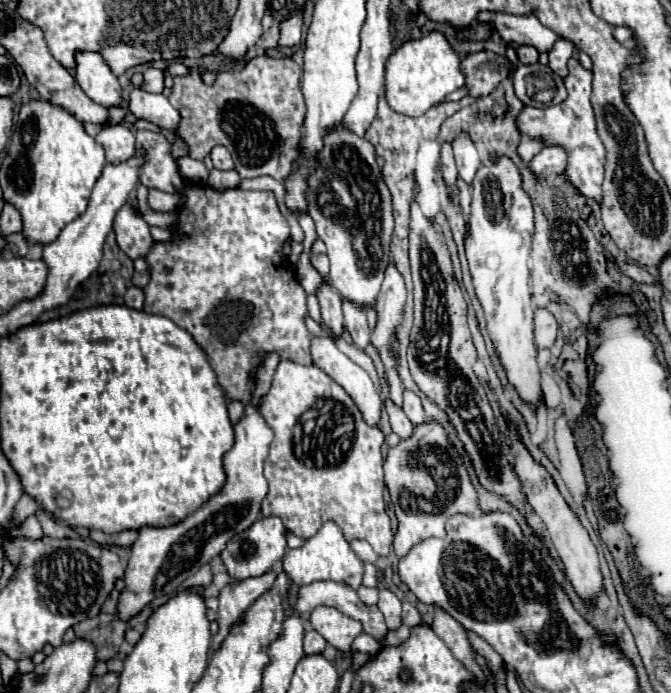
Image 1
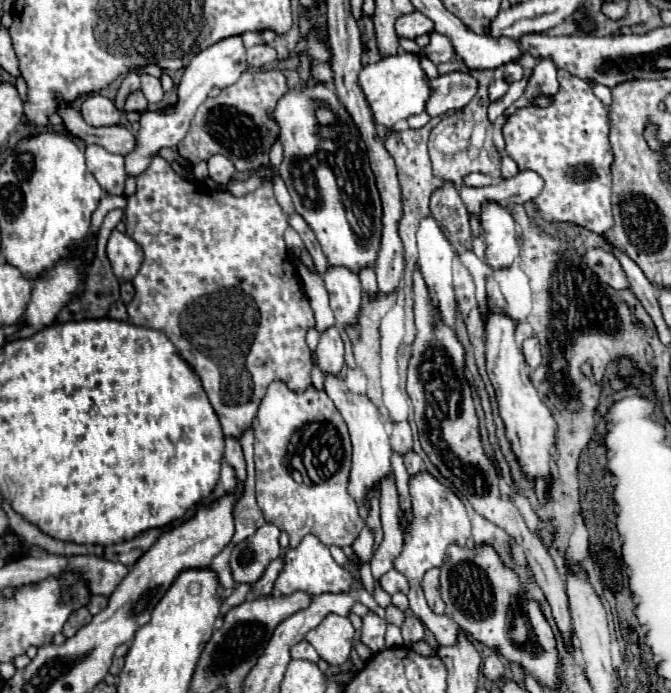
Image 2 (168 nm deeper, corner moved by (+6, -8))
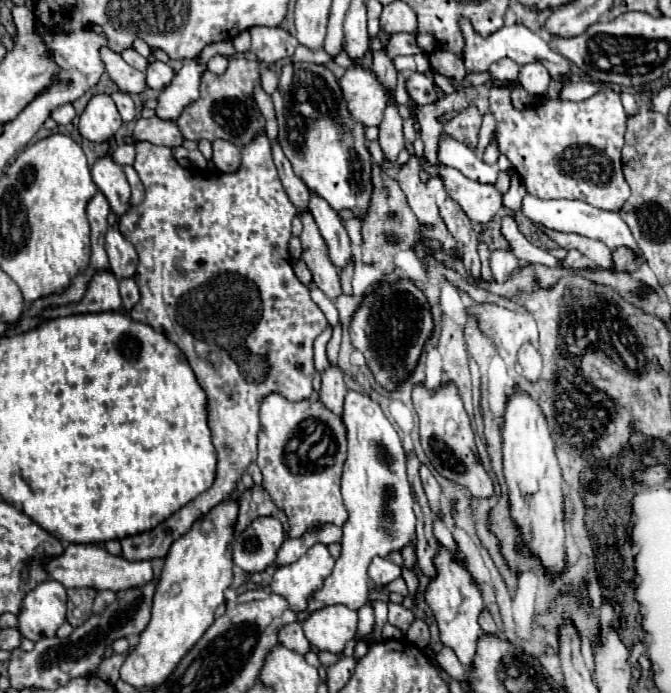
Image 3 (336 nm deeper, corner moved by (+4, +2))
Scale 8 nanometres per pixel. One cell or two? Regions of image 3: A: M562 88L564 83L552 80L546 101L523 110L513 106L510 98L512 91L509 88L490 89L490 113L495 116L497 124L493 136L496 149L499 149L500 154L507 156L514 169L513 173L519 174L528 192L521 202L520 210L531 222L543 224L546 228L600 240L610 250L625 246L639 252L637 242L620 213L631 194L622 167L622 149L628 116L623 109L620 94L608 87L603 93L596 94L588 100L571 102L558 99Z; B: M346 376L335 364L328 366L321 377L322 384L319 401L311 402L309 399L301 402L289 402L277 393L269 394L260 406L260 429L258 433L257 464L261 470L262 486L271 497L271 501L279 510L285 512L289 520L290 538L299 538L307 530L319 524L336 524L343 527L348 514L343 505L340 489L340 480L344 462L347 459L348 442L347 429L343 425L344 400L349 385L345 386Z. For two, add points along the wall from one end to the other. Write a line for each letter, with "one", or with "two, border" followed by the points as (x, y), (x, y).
A: two, border (528, 193), (542, 198), (582, 199), (601, 209), (619, 211)
B: two, border (319, 401), (337, 416), (341, 417)

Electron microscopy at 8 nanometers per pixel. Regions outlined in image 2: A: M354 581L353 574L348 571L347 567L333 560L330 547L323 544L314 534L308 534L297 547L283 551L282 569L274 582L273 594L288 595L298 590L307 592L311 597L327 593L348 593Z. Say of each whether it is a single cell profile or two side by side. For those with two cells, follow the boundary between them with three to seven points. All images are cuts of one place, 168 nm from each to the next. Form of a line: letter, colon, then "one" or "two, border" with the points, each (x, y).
A: one

